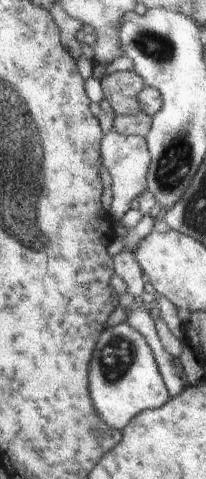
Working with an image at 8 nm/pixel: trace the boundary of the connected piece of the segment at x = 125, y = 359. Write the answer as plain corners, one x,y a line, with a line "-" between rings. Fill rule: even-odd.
126,321
106,328
96,342
90,364
90,396
98,416
120,432
136,414
160,408
171,398
144,336

